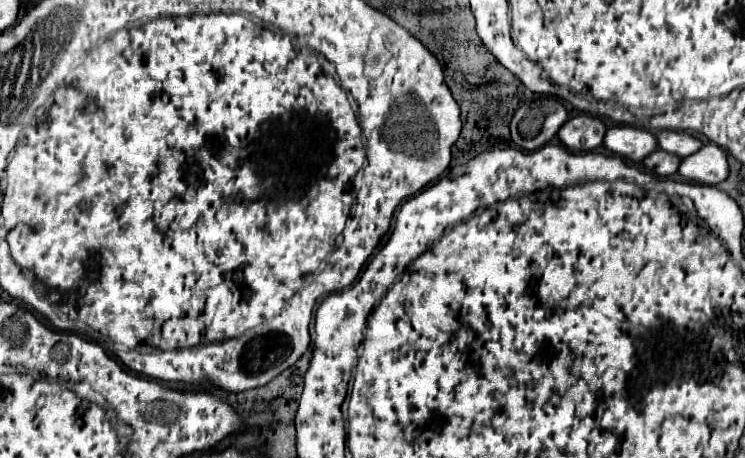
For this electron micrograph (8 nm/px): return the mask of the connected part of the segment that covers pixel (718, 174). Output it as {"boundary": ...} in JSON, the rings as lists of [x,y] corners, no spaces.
{"boundary":[[[704,143],[700,151],[692,153],[690,157],[684,157],[678,167],[678,175],[682,175],[688,181],[704,183],[704,185],[718,185],[728,177],[728,161],[726,153],[714,145]]]}

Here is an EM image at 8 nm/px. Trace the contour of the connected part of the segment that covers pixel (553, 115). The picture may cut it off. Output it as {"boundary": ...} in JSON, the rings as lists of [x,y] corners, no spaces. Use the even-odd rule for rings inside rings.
{"boundary":[[[558,99],[526,103],[514,113],[510,123],[510,135],[518,147],[534,151],[548,143],[558,133],[564,121],[566,109]]]}

